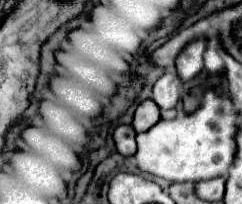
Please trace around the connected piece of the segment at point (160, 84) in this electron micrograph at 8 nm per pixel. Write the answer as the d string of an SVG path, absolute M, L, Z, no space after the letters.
M166 70L154 84L154 90L152 90L152 100L158 104L158 108L162 110L170 110L170 108L176 108L178 104L178 98L180 98L180 78L174 70Z

